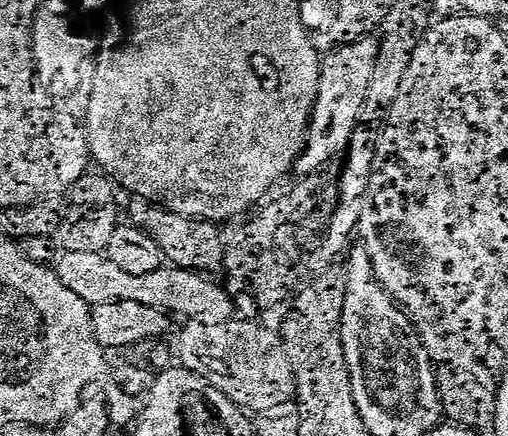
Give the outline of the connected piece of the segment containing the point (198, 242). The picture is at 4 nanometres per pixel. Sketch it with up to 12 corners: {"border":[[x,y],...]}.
{"border":[[132,195],[125,216],[161,246],[164,261],[200,274],[223,266],[214,220]]}

